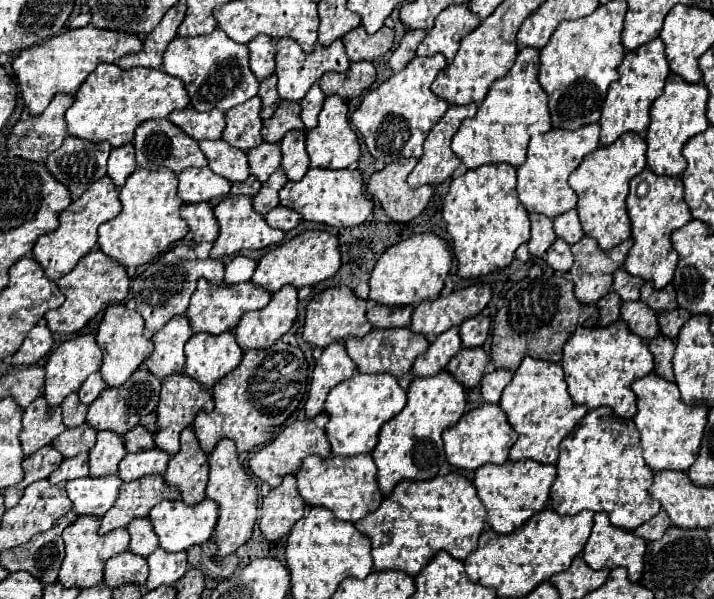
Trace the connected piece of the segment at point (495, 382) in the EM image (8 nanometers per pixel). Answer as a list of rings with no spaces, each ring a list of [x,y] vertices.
[[[496,369],[496,371],[486,373],[484,379],[480,381],[484,401],[486,403],[498,403],[502,389],[510,383],[510,379],[512,379],[512,371],[506,371],[506,369]]]

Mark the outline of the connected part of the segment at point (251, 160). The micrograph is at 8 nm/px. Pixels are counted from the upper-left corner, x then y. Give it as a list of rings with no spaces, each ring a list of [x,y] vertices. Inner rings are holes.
[[[262,141],[258,147],[248,149],[248,165],[250,173],[258,177],[262,183],[278,169],[280,165],[280,147],[276,143],[266,143]]]

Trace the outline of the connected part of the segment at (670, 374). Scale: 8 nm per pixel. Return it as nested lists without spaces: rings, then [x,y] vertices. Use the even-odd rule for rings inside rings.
[[[658,335],[648,343],[648,349],[654,355],[654,371],[666,381],[674,381],[674,371],[672,371],[674,341],[668,339],[666,335]]]

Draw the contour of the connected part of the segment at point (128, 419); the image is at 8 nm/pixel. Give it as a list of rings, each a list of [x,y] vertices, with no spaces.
[[[140,367],[136,373],[130,375],[130,379],[122,387],[106,387],[100,393],[100,399],[96,399],[90,405],[86,421],[98,431],[100,429],[112,429],[116,433],[126,433],[134,425],[138,425],[140,417],[156,411],[158,395],[160,395],[160,379],[156,379],[156,375],[152,375],[144,367]]]

